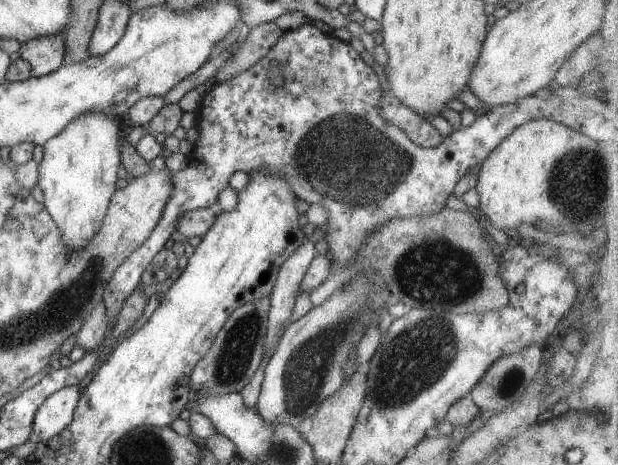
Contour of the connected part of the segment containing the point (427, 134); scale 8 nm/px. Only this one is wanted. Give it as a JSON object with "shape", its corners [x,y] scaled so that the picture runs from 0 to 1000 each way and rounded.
{"shape":[[[621,200],[612,224],[617,249],[649,280],[680,316],[707,314],[720,297],[701,269],[636,204]]]}

